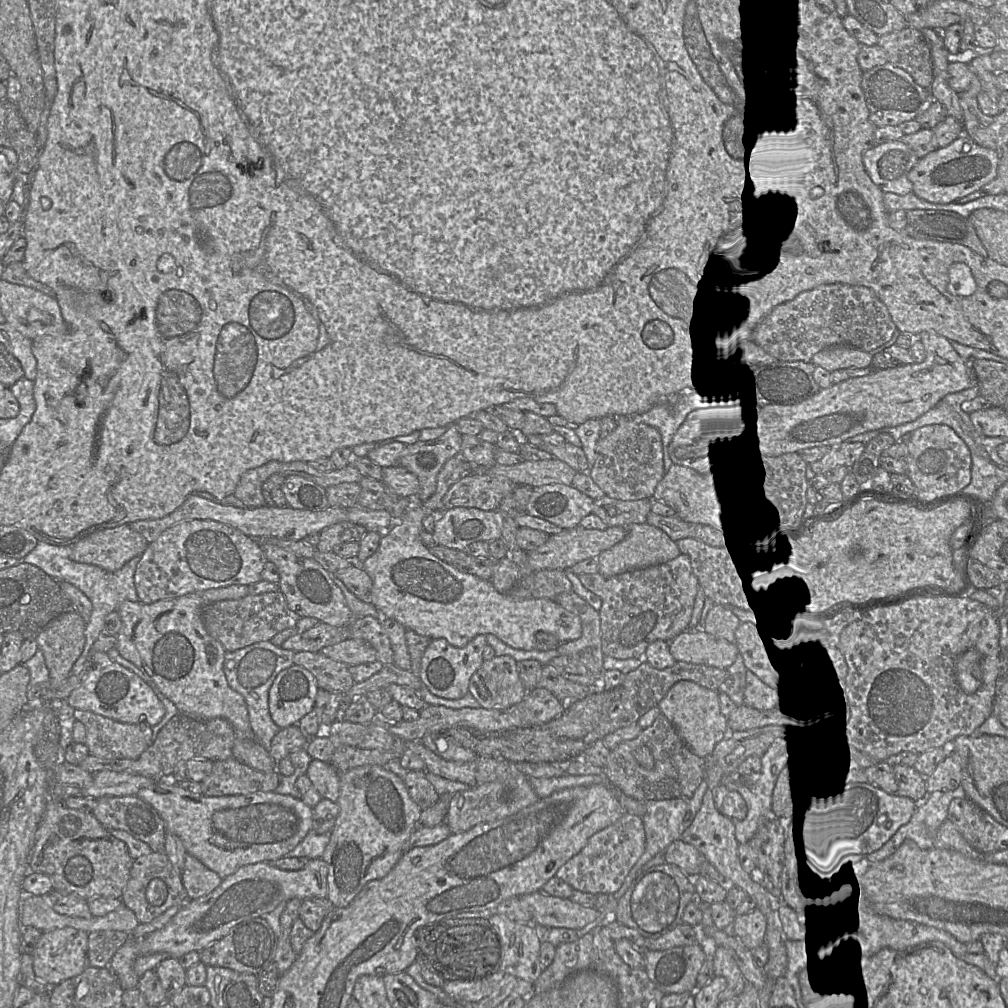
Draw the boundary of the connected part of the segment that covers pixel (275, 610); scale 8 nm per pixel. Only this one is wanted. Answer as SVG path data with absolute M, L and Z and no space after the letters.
M277 590L257 595L248 594L240 599L221 600L207 604L201 611L201 618L207 632L218 640L227 652L232 652L256 642L271 640L280 631L295 627L300 616L289 609L284 594Z

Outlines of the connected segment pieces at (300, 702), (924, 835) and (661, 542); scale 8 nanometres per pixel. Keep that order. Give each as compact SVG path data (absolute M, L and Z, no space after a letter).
M293 664L282 670L269 690L269 711L272 720L282 729L297 725L315 707L319 687L314 675Z
M961 785L954 790L927 793L924 799L916 804L910 820L902 825L881 848L863 852L866 854L867 862L887 858L906 839L913 840L921 849L932 848L937 830L947 819L949 803L954 798L963 797L966 797L966 794Z
M648 523L632 524L627 528L626 537L599 556L599 573L611 577L627 571L641 569L668 562L681 554L677 542L663 530Z

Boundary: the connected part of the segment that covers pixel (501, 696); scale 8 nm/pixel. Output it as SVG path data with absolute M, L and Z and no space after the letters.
M509 655L483 660L472 675L469 692L482 708L500 709L521 702L527 694L517 661Z

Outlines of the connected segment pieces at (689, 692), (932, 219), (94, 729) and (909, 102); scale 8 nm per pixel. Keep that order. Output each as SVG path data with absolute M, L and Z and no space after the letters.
M678 681L657 707L673 724L683 743L700 758L709 756L716 744L729 734L727 718L720 711L719 691L707 689L693 681Z
M898 210L889 213L891 228L920 239L962 244L983 257L986 249L968 218L948 210Z
M74 711L75 719L86 727L90 755L105 759L136 759L153 742L152 727L112 720L90 711Z
M890 62L864 71L861 85L869 109L869 120L876 128L898 126L915 119L932 100L929 89L918 85L908 72Z

